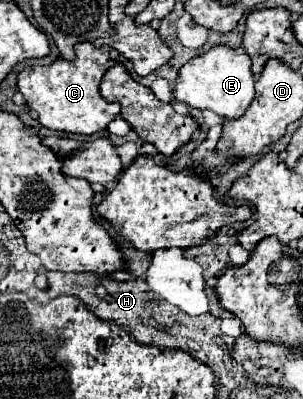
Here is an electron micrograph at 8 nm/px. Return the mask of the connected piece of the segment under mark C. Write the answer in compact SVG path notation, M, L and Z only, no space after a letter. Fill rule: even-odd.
M84 41L74 47L74 53L74 61L60 57L50 65L22 69L18 73L18 91L24 95L28 107L38 115L40 125L64 133L92 135L100 129L106 129L106 125L120 113L120 105L102 99L98 91L102 75L108 69L110 49L106 45L94 47L92 43Z

